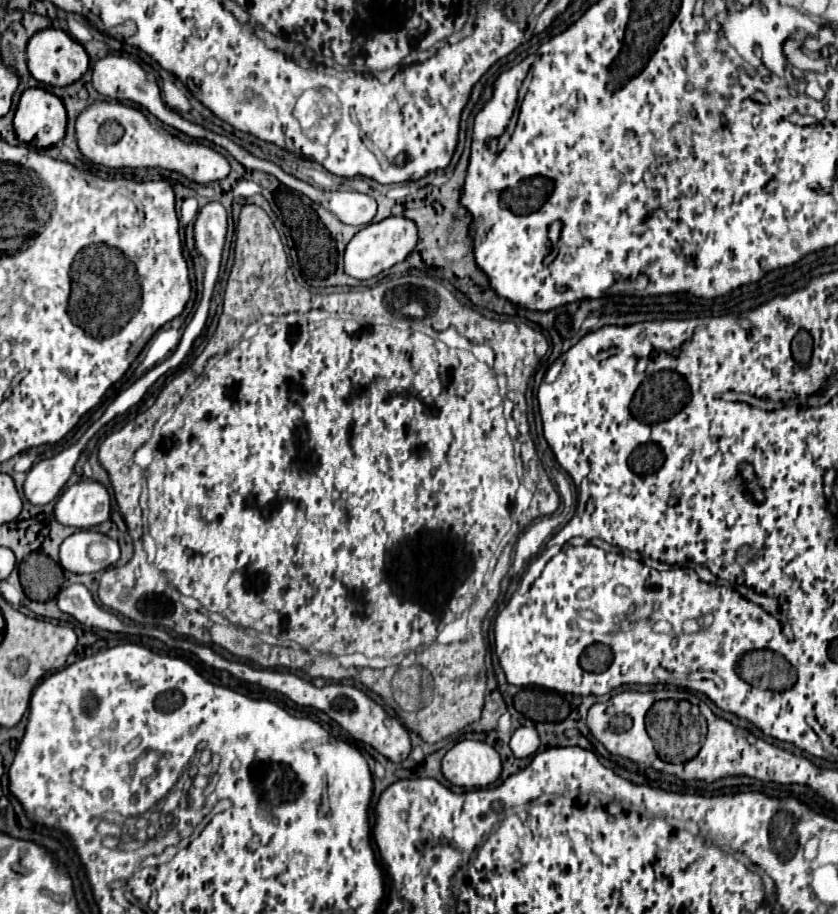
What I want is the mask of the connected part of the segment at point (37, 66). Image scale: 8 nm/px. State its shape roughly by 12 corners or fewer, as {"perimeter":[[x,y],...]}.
{"perimeter":[[60,29],[28,41],[34,79],[68,87],[90,67],[86,49]]}

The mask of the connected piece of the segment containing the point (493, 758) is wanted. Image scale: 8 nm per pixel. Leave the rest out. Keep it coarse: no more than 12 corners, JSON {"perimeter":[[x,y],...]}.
{"perimeter":[[458,741],[442,759],[458,787],[486,787],[500,777],[498,751]]}

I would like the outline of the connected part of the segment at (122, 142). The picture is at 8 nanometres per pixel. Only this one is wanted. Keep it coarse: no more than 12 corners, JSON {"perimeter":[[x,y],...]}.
{"perimeter":[[92,103],[76,119],[92,163],[162,167],[194,183],[230,173],[202,143],[152,129],[138,109]]}

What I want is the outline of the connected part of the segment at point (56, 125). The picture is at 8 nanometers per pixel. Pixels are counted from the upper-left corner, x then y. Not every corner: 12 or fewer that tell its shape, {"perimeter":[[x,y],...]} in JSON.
{"perimeter":[[44,89],[22,93],[20,141],[36,149],[64,139],[66,107]]}

